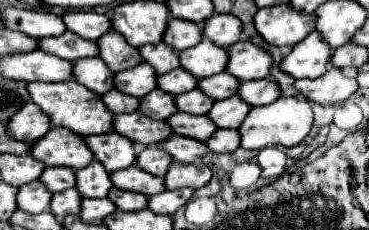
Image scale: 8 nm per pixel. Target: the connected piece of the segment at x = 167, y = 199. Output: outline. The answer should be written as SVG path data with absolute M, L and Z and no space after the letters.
M179 188L179 190L165 190L161 194L149 196L149 210L157 214L175 214L179 208L183 208L189 198L193 196L191 188Z

